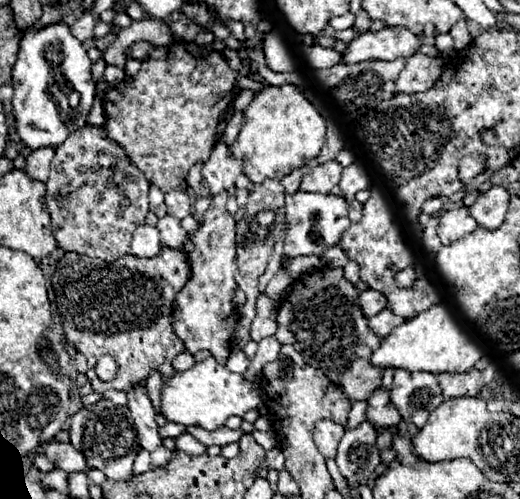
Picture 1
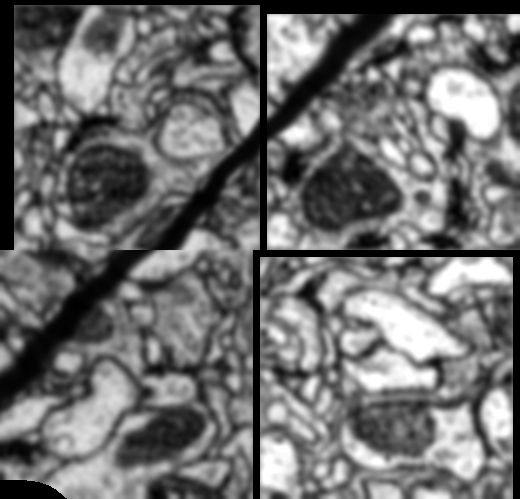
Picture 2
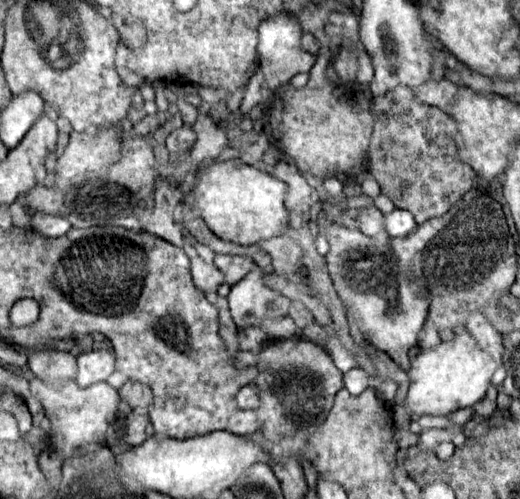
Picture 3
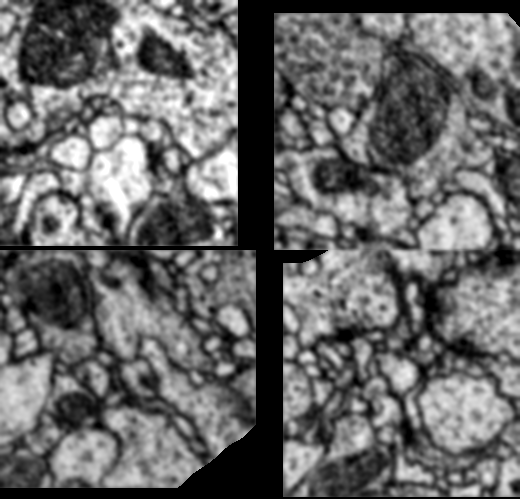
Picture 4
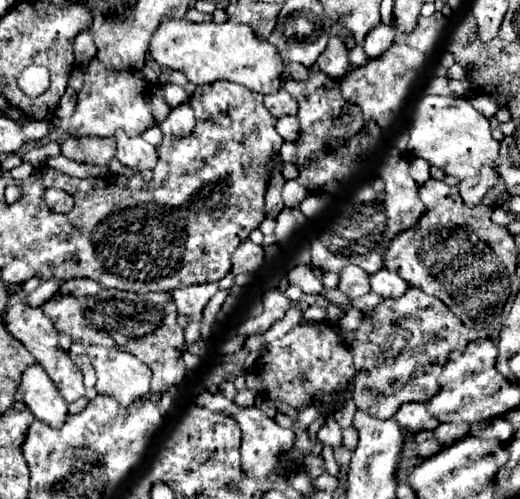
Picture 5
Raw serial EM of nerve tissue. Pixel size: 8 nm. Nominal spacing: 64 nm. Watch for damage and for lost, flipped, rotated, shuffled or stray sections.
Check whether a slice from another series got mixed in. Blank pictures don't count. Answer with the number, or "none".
2

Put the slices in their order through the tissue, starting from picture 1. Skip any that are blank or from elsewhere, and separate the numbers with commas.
1, 4, 3, 5

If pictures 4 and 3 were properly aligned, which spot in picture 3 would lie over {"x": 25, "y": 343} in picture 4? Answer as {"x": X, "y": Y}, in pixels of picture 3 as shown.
{"x": 248, "y": 422}

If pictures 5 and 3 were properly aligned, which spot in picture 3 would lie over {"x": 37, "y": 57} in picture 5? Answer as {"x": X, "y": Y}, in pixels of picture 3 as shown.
{"x": 5, "y": 447}

